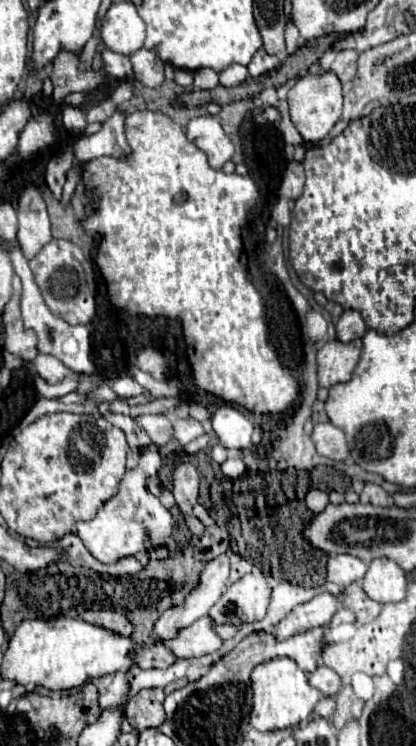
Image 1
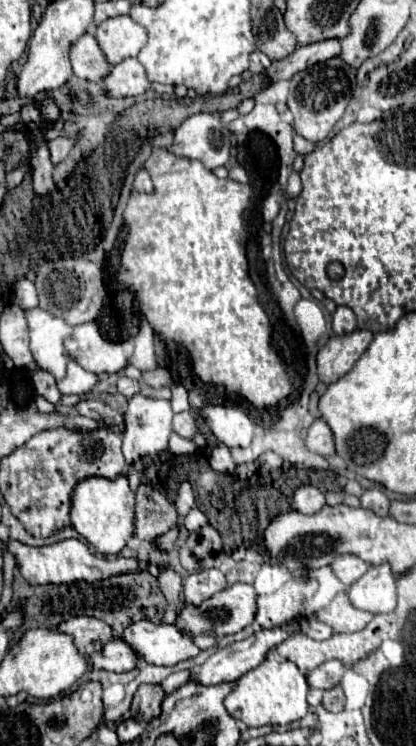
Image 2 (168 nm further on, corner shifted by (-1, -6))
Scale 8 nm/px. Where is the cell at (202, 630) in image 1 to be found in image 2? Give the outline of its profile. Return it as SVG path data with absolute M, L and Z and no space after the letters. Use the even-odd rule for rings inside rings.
M151 620L129 624L121 638L131 644L135 652L139 652L141 660L155 666L173 666L199 654L199 648L193 644L191 634L177 626L153 624Z

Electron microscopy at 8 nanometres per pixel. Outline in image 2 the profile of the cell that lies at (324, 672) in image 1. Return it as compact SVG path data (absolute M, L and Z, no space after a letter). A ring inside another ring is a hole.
M329 660L321 666L317 666L311 674L309 674L309 686L311 688L319 688L319 690L327 690L327 688L333 688L341 682L345 674L345 666L341 660Z

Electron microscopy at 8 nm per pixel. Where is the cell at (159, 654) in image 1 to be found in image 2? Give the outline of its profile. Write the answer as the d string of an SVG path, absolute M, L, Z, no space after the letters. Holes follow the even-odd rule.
M111 640L111 644L105 644L99 652L87 656L87 660L91 660L91 668L113 670L113 672L133 670L139 662L137 654L123 640Z

